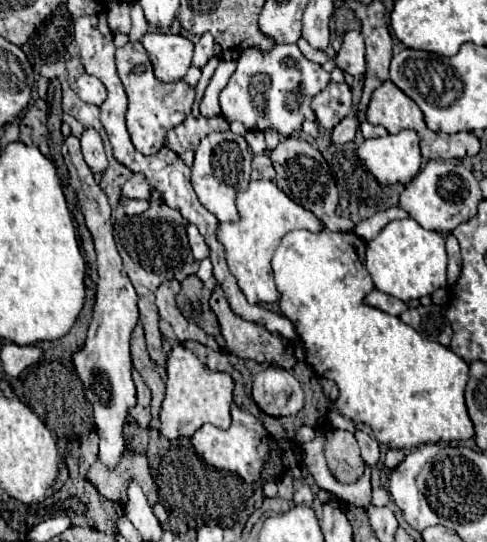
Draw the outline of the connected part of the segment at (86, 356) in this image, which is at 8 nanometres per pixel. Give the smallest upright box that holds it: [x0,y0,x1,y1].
[65,137,139,469]

